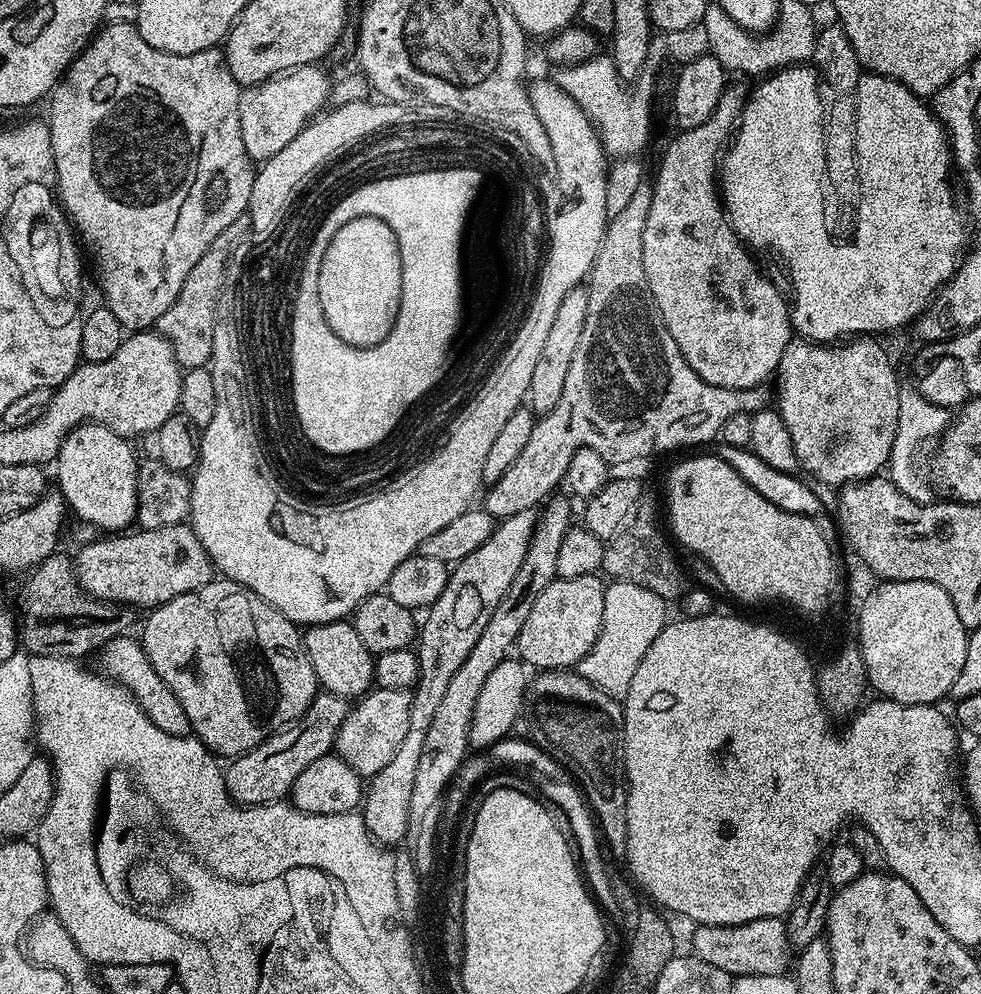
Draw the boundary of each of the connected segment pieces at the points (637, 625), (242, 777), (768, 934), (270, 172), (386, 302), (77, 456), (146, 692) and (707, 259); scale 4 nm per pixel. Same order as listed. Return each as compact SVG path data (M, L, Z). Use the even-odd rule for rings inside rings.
M612 580L606 587L606 607L602 609L602 630L586 658L582 658L578 671L582 678L594 682L598 690L611 696L622 698L630 690L630 682L634 678L634 670L638 670L638 662L650 650L650 642L658 638L658 634L669 619L666 602L654 590L646 590L646 586L638 586L634 582Z
M317 691L316 697L312 699L308 709L304 711L304 715L295 724L289 724L288 727L281 728L280 731L267 736L257 748L252 748L249 752L235 757L229 763L232 765L223 769L226 790L232 801L241 806L275 804L283 801L291 793L298 774L302 774L302 770L306 770L306 766L310 766L310 762L318 762L318 758L329 755L333 751L336 743L336 731L342 726L349 707L349 701L345 697L336 696L333 692Z
M781 917L758 918L754 922L742 922L734 926L697 924L691 930L691 951L702 962L710 962L710 966L726 970L730 977L783 976L789 971L790 948L786 943L786 924Z
M375 99L346 102L329 107L330 110L325 116L317 115L309 120L298 134L298 138L291 140L283 150L278 150L278 154L274 154L274 158L263 161L256 168L254 190L250 190L250 202L247 210L252 219L252 232L260 230L270 232L281 212L293 205L292 192L307 175L315 171L320 172L323 169L323 162L328 156L334 155L337 151L347 153L360 140L370 138L371 130L379 129L381 124L396 120L398 123L416 122L421 125L452 126L458 120L456 112L449 110L447 106L430 106L430 102L394 104Z
M358 217L332 238L319 274L319 300L328 326L354 347L374 347L395 324L402 298L402 262L392 228L376 217Z
M79 424L62 442L54 469L64 503L85 525L116 534L136 519L138 459L125 437L101 424Z
M128 634L113 636L99 649L99 671L120 683L123 688L130 689L132 695L140 703L140 709L150 718L150 722L154 722L154 726L158 726L158 730L175 736L189 735L192 732L192 723L190 718L186 718L186 710L182 710L182 702L178 702L170 686L166 686L166 682L158 678L158 672L154 670L154 666L150 666L150 660L146 658L144 647L140 644L139 639L132 637L131 640L130 637L131 635Z
M736 84L725 87L724 93L718 98L718 104L714 114L702 126L685 128L677 131L676 137L668 144L668 149L664 152L664 157L660 160L660 169L656 172L656 180L652 184L652 201L650 202L650 214L646 214L646 230L642 234L642 262L646 266L646 282L650 286L650 294L654 298L656 308L660 312L662 322L666 330L678 342L678 350L686 358L686 362L692 369L701 376L706 382L714 386L723 388L756 388L765 383L764 379L771 377L775 373L778 362L782 358L782 350L794 338L794 329L792 327L792 317L790 315L790 304L784 301L784 296L760 273L758 265L752 261L753 253L747 244L741 240L740 235L732 228L724 210L722 197L718 191L718 157L725 147L726 141L733 135L734 125L739 121L740 114L744 110L744 101L746 99L746 88Z

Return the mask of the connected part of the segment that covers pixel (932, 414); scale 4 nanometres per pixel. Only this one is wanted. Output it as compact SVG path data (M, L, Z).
M914 386L901 387L898 398L898 430L886 465L886 472L894 482L894 486L898 486L898 490L902 490L902 494L906 494L911 500L918 501L919 504L929 503L928 488L930 492L930 484L926 476L926 481L924 481L924 476L920 473L919 466L916 465L916 455L919 454L920 447L927 440L935 441L943 436L944 429L948 427L949 423L949 409L930 402Z

